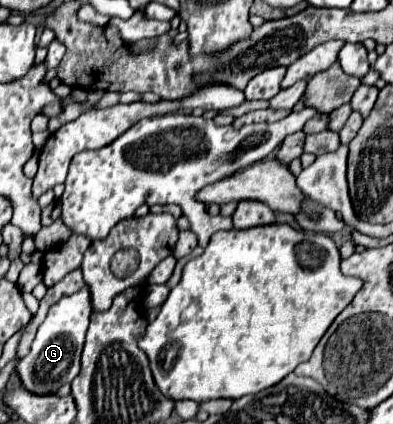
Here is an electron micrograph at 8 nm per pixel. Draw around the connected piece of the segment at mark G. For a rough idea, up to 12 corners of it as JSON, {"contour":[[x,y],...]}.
{"contour":[[88,288],[60,298],[18,360],[22,386],[56,394],[80,370]]}

